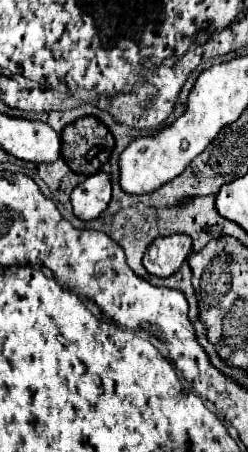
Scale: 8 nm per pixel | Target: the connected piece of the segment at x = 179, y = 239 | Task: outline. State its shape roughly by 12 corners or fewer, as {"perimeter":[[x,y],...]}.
{"perimeter":[[188,235],[158,237],[142,265],[150,275],[170,277],[190,251]]}

